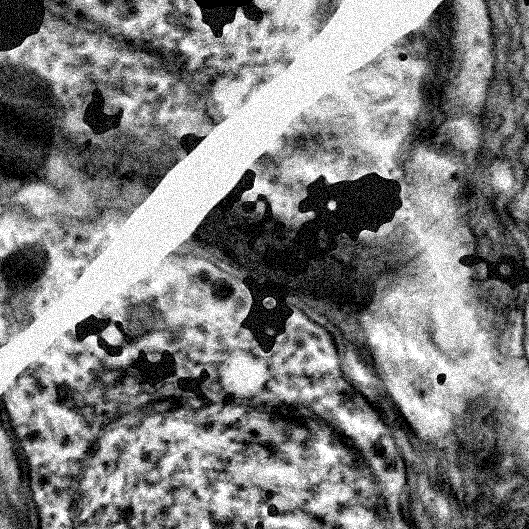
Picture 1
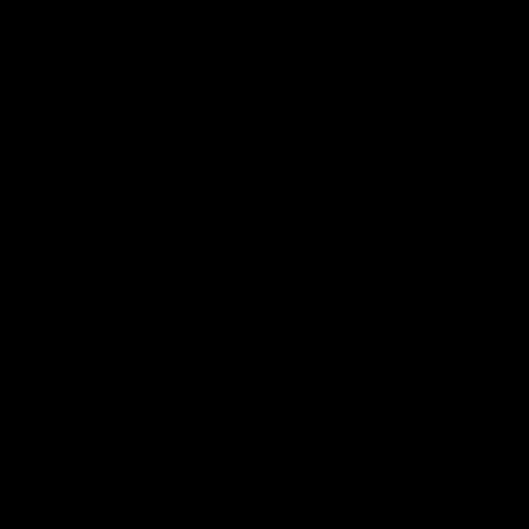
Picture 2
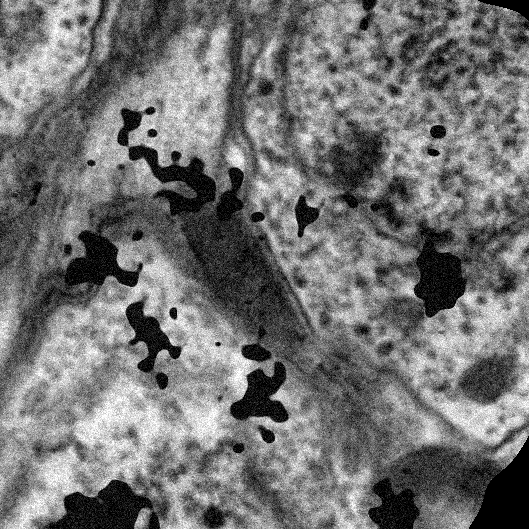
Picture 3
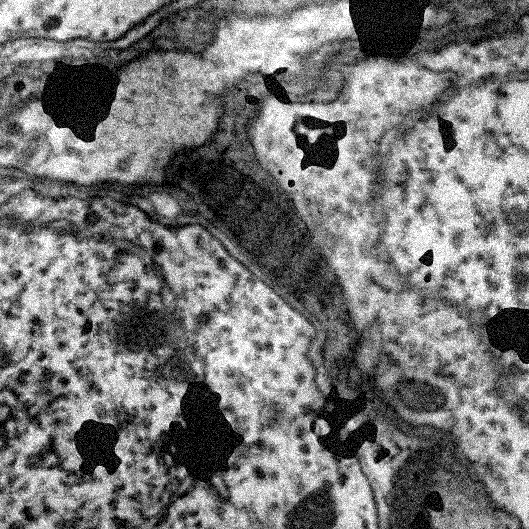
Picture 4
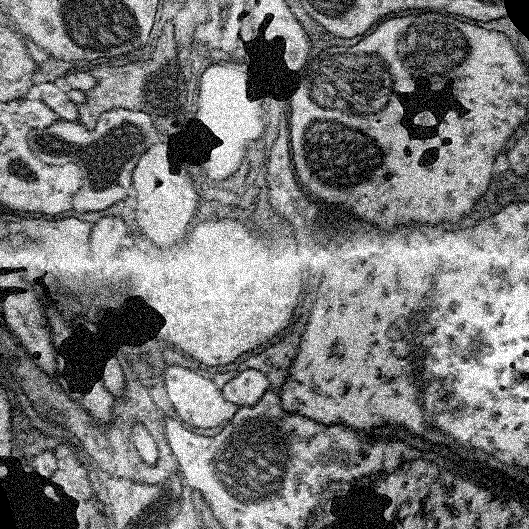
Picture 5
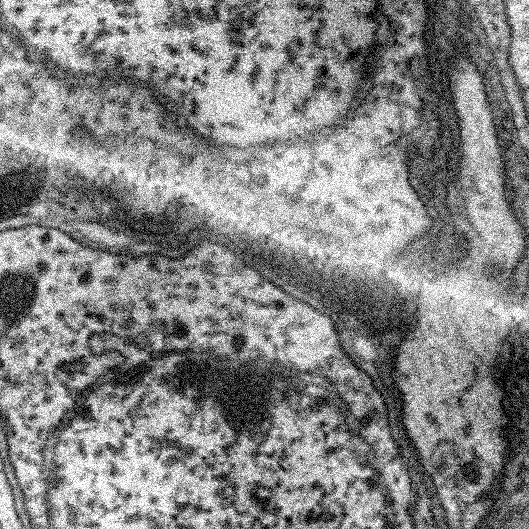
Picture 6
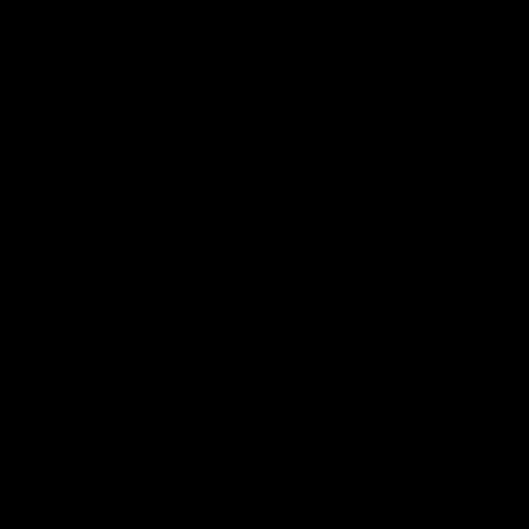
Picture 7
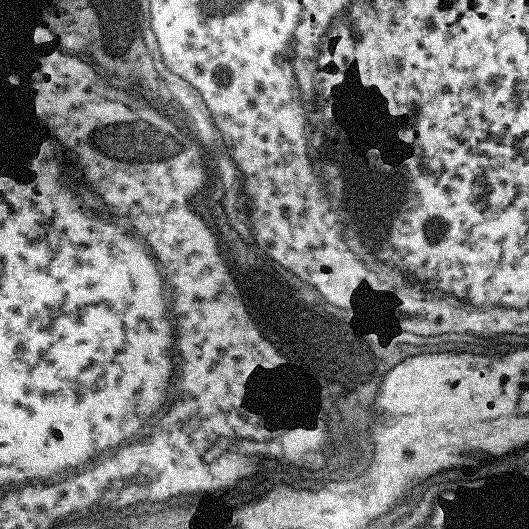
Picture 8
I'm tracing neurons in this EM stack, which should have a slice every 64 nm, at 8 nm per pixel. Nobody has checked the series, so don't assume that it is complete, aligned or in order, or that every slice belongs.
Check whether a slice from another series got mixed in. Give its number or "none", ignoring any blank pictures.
5

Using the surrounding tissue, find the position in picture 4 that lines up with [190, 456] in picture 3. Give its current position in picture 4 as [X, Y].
[467, 242]

